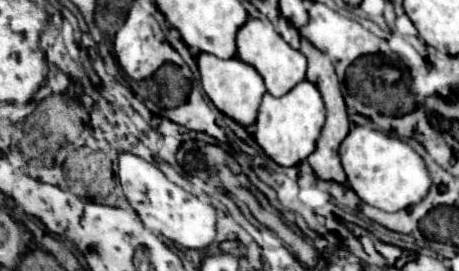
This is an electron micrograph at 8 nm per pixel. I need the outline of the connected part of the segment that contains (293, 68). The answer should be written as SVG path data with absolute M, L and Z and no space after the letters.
M249 19L237 33L237 57L259 71L265 81L267 91L273 97L281 97L289 93L297 83L301 83L307 75L307 59L301 51L295 51L283 37L275 31L273 25L263 23L261 19Z

